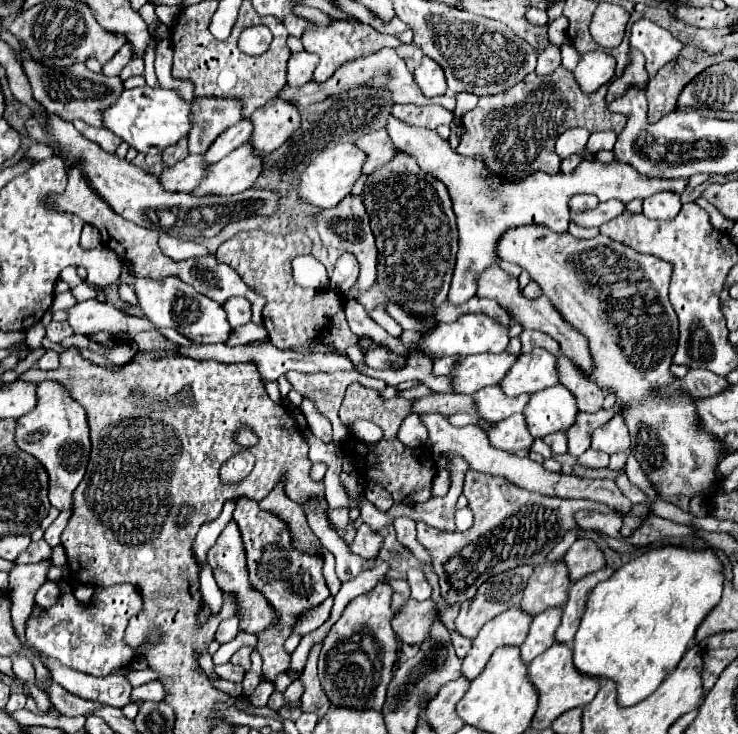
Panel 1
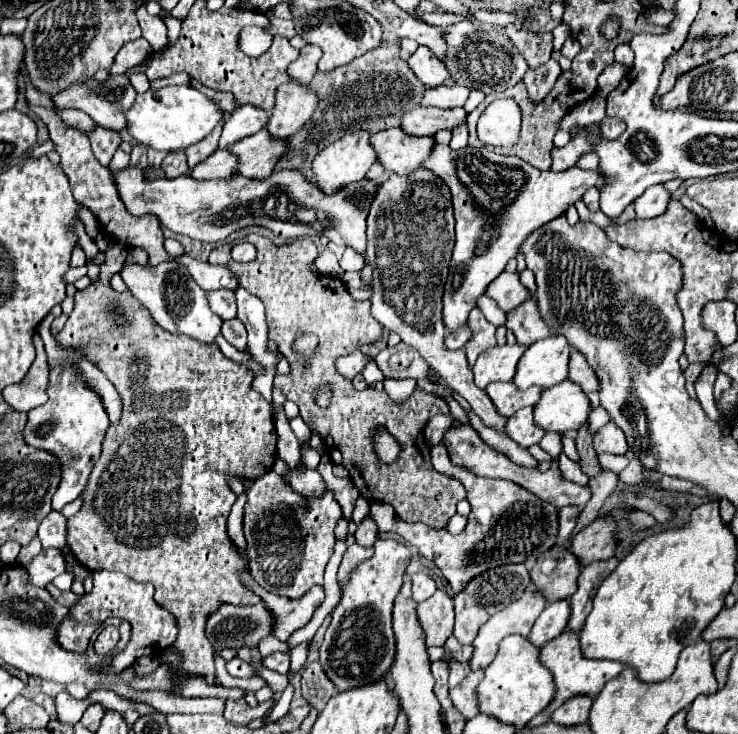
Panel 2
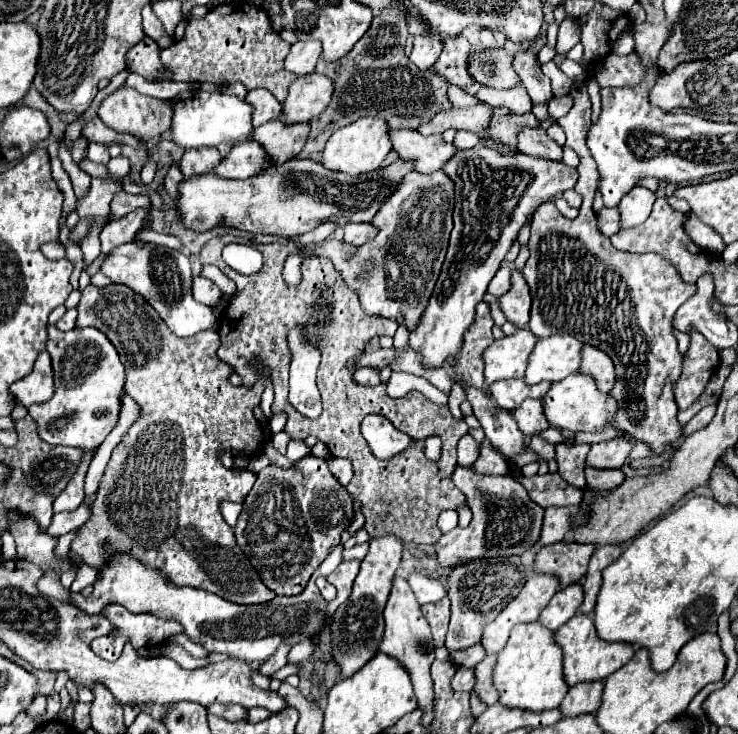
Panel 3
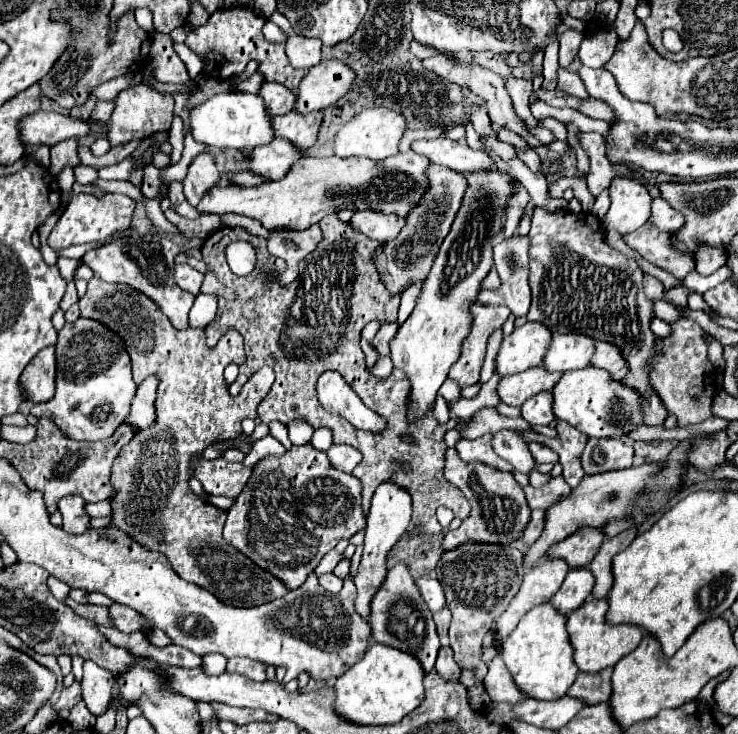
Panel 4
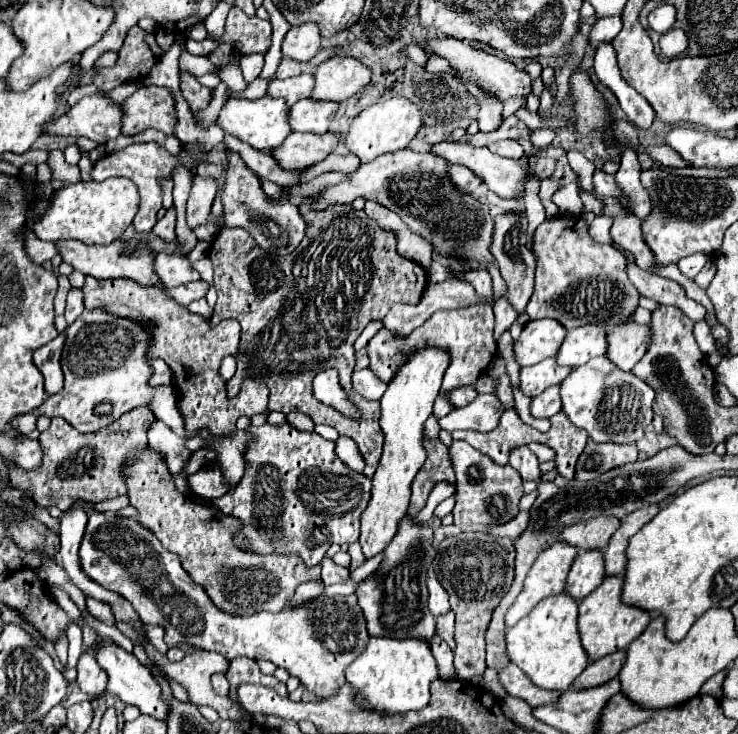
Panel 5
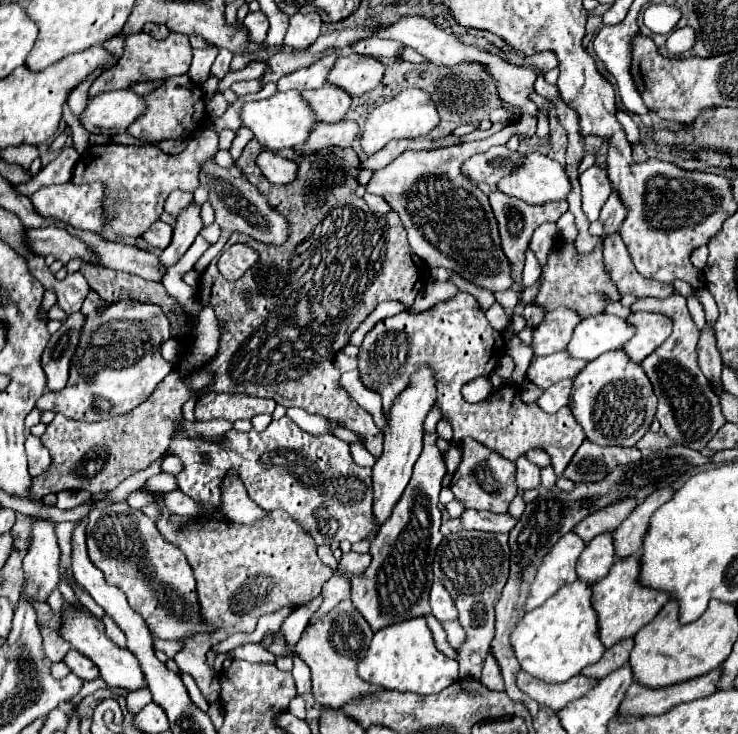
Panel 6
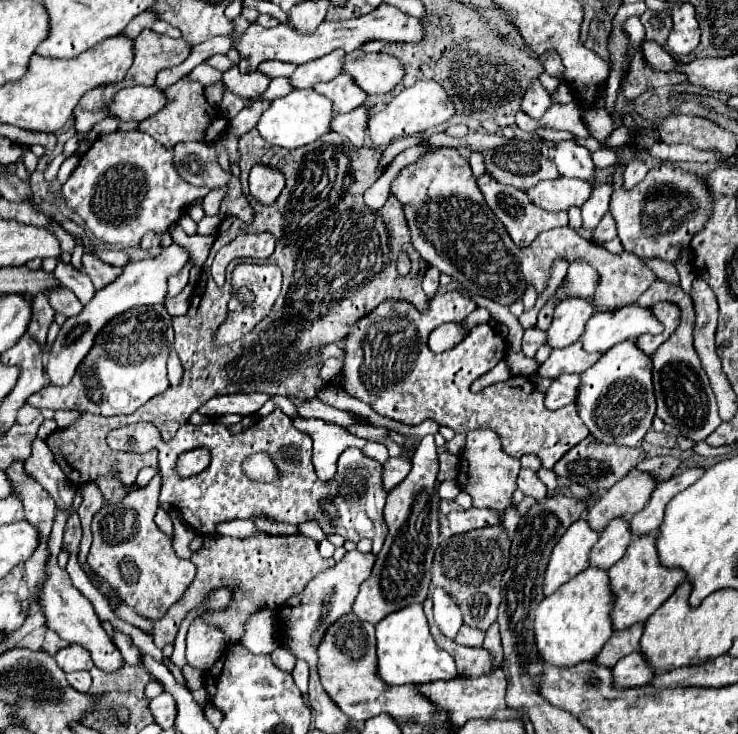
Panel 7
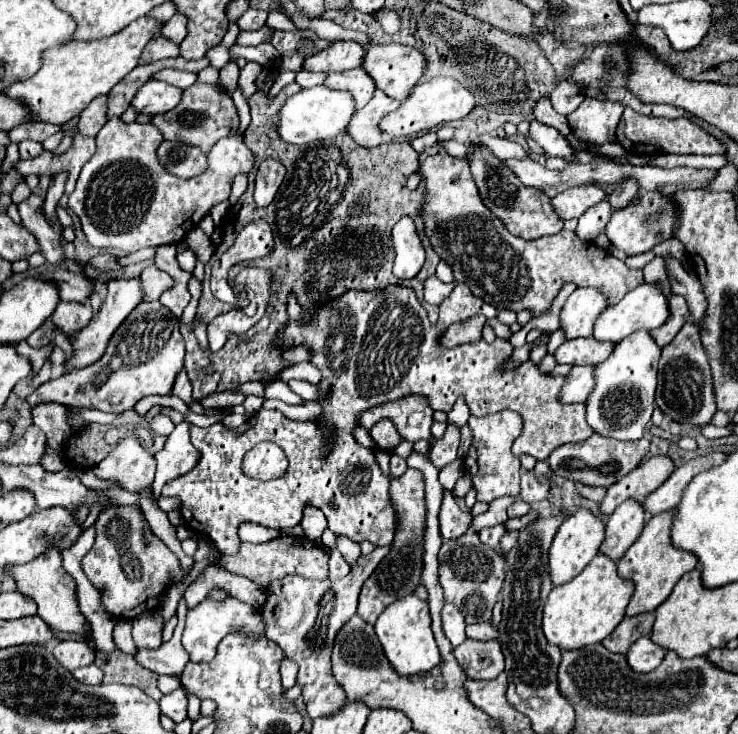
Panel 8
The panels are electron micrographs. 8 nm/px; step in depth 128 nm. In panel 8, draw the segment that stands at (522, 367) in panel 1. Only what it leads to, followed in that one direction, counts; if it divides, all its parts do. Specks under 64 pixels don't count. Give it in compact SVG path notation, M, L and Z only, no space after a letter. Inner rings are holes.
M640 284L638 288L634 288L632 292L628 292L616 306L606 308L596 324L594 324L594 338L598 342L612 342L618 344L620 340L624 340L626 336L630 336L636 330L654 330L658 326L664 324L664 320L668 320L668 300L666 296L658 290L658 286L650 286L650 284Z

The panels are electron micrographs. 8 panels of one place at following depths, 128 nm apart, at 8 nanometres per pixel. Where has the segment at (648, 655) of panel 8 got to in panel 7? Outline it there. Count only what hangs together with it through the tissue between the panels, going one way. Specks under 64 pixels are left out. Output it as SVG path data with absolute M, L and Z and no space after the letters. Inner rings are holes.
M632 652L632 654L624 656L624 660L620 660L612 668L612 686L616 690L642 686L654 676L654 672L648 668L648 664L642 658L644 656L640 652Z

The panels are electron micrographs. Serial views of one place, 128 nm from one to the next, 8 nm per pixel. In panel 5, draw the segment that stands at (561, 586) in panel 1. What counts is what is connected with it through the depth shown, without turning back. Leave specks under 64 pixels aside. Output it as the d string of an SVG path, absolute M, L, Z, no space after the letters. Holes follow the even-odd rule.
M590 518L584 524L574 524L572 528L564 528L558 536L560 542L566 542L578 550L604 550L604 544L608 544L610 536L620 526L618 520L612 518Z

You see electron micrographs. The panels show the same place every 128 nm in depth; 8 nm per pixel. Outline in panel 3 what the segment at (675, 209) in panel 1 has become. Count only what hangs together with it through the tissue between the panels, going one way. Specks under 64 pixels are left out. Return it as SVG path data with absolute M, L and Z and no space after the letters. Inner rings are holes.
M636 186L632 192L628 192L628 196L624 196L624 202L620 202L620 214L622 214L622 228L632 228L636 224L642 224L654 206L654 192Z

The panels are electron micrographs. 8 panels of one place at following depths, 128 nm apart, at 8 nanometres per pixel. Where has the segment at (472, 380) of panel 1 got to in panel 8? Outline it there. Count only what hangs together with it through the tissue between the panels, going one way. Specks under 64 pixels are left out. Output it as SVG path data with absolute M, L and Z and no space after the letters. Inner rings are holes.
M576 288L560 310L560 328L566 340L592 336L596 316L606 308L606 298L594 288Z

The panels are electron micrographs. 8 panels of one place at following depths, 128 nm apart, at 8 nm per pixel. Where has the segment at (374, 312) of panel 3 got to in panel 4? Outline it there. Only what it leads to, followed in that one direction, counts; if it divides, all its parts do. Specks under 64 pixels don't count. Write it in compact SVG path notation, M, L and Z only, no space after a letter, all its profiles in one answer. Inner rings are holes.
M430 164L426 168L428 176L428 190L420 198L420 202L408 212L406 224L402 226L400 234L394 240L386 240L378 254L372 256L380 280L386 286L390 294L400 294L408 286L414 286L422 280L426 280L434 258L438 254L438 248L446 234L450 232L452 220L460 208L460 200L464 196L464 176L460 172L452 172L450 168L440 168L436 164ZM318 226L308 228L308 232L270 232L268 252L286 262L286 270L280 274L280 284L288 286L299 277L298 264L308 254L312 254L322 240Z

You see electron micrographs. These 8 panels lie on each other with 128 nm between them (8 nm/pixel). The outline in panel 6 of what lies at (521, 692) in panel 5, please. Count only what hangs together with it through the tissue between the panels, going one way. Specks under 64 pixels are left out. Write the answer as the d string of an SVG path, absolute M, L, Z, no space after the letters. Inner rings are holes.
M520 670L516 678L516 684L524 694L528 694L540 706L552 710L560 710L564 708L564 704L580 698L580 692L588 692L588 688L596 686L596 682L598 680L588 680L580 674L576 676L576 680L568 680L568 684L544 684L542 680L528 676L524 670Z

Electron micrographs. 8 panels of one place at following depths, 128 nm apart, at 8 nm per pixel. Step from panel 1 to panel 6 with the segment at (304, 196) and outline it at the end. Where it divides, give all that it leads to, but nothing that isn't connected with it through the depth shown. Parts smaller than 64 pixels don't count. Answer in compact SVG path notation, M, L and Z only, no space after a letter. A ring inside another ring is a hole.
M410 88L400 92L398 96L394 96L392 100L376 106L364 124L364 130L360 132L360 146L364 150L364 154L376 154L378 150L382 150L390 140L400 140L400 138L418 138L418 136L426 136L436 124L438 124L438 112L430 100L430 96L418 88Z

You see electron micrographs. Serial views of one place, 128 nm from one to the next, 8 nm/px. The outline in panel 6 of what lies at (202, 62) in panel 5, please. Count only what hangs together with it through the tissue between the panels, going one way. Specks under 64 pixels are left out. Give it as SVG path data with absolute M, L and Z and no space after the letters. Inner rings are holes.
M146 32L132 34L132 36L128 36L128 40L124 40L124 54L122 54L118 66L114 66L112 70L106 70L102 76L98 76L94 80L88 91L88 99L100 92L128 88L134 82L152 82L152 80L162 80L162 78L170 78L170 76L182 76L188 72L190 62L192 62L190 48L192 46L188 42L188 36L176 34L176 32L170 32L170 36L164 40L156 40Z

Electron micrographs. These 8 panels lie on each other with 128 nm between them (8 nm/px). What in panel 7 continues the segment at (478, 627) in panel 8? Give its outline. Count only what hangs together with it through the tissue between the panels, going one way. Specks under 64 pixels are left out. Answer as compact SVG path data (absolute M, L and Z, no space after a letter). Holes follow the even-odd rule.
M466 624L458 630L458 636L454 638L456 644L468 646L468 648L480 648L482 640L484 640L484 632L478 632L476 628L468 628Z

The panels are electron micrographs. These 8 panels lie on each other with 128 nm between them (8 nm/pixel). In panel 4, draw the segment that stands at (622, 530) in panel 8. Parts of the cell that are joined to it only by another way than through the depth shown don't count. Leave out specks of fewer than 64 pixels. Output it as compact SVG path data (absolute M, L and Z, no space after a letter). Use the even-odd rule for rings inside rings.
M574 568L568 572L560 590L550 598L550 604L564 616L574 612L584 604L594 586L592 574L586 568Z

